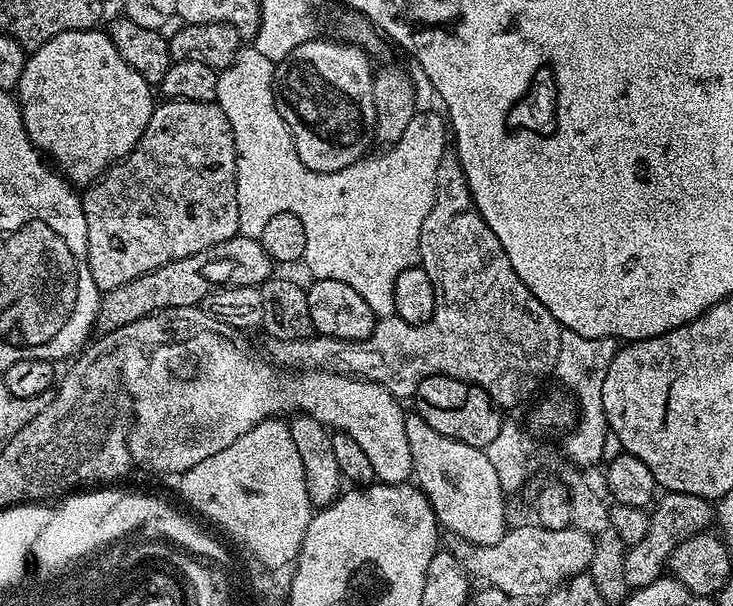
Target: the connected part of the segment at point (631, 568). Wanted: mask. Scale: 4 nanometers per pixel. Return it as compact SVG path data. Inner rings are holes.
M665 491L651 509L646 534L640 542L631 545L625 554L625 576L629 589L645 588L655 580L661 579L673 550L687 536L697 536L699 532L709 531L713 524L713 505L703 496Z

